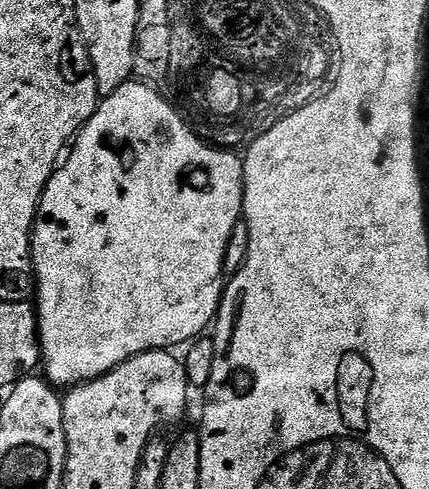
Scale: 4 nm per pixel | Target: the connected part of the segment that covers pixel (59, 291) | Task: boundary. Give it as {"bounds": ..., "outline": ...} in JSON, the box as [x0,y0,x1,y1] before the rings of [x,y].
{"bounds":[30,82,246,388],"outline":[[[125,82],[116,88],[116,92],[105,95],[99,101],[98,111],[82,125],[72,143],[72,149],[48,180],[42,193],[42,202],[38,205],[34,232],[30,236],[30,250],[34,253],[38,339],[42,345],[41,365],[44,370],[46,366],[44,377],[51,386],[73,388],[82,382],[91,382],[149,350],[173,351],[178,348],[174,346],[185,347],[195,338],[203,337],[213,327],[222,303],[225,253],[228,251],[232,230],[242,218],[246,187],[242,171],[243,159],[234,154],[237,153],[199,138],[169,101],[155,87],[147,86],[145,82]]]}

